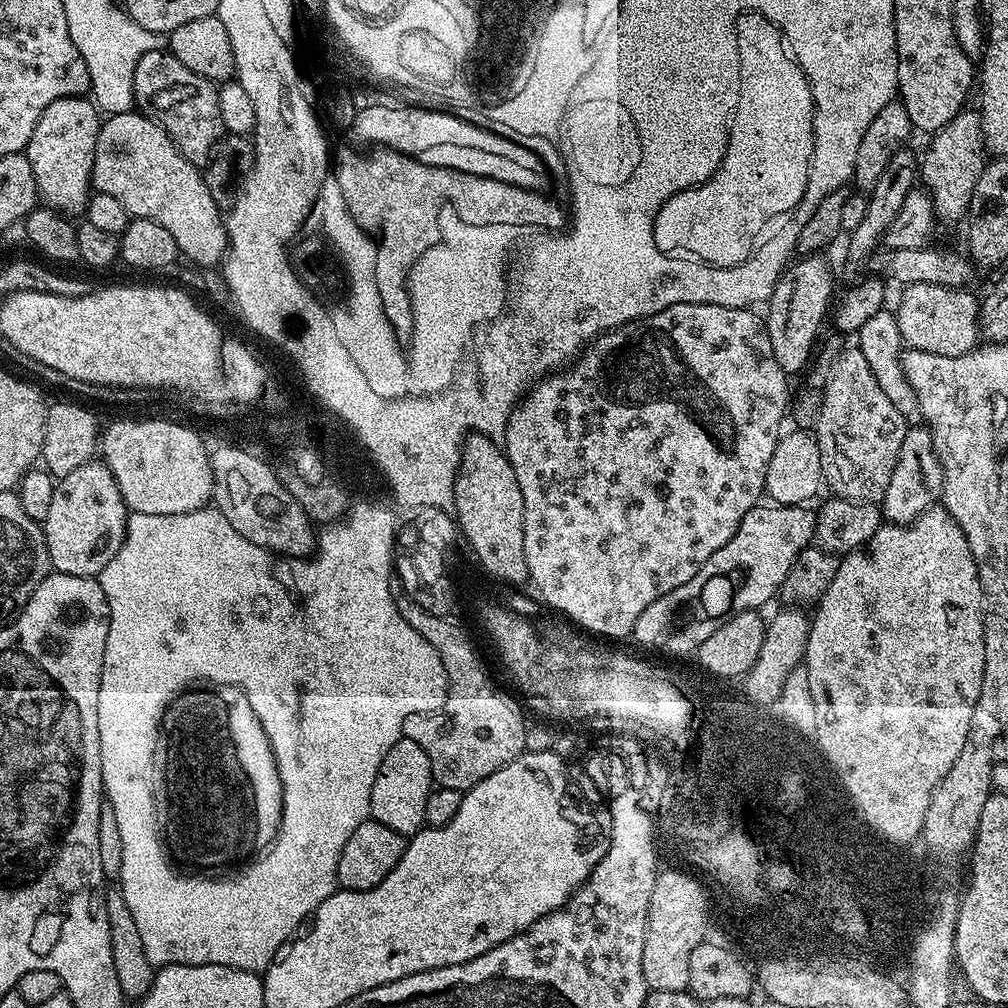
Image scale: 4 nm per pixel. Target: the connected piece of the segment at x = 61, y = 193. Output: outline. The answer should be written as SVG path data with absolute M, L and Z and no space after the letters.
M63 96L46 110L42 110L42 118L38 118L38 126L34 126L34 134L30 134L30 142L26 149L26 155L30 162L32 177L36 183L37 197L47 207L53 208L61 214L83 213L88 206L88 197L92 188L92 167L94 166L94 146L98 142L101 113L91 99L83 96Z

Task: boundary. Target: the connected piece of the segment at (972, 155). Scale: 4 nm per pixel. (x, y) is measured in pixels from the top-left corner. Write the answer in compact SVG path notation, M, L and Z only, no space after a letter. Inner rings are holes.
M961 110L957 116L950 118L946 126L940 132L931 133L928 149L924 152L924 160L918 164L918 180L926 189L929 196L932 197L932 205L936 211L937 221L952 224L955 220L963 221L968 215L968 206L972 203L972 195L978 186L978 178L982 174L986 163L986 141L982 122L980 121L979 111Z

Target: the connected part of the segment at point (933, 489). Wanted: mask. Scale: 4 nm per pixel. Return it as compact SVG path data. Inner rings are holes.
M909 427L906 438L902 442L902 450L898 450L898 462L894 462L894 474L890 474L890 486L886 486L886 494L882 501L882 516L890 524L909 524L921 516L927 508L933 507L932 496L939 497L944 486L944 475L940 459L936 456L932 435L927 427Z

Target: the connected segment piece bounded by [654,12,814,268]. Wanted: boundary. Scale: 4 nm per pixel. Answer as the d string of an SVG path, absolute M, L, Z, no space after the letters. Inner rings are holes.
M743 12L736 20L736 41L740 55L740 93L728 128L726 154L709 180L674 194L658 210L654 222L658 250L669 254L681 252L716 268L741 264L757 247L760 231L775 216L783 217L798 206L806 190L814 150L814 102L810 86L806 74L790 55L780 29L762 14Z

